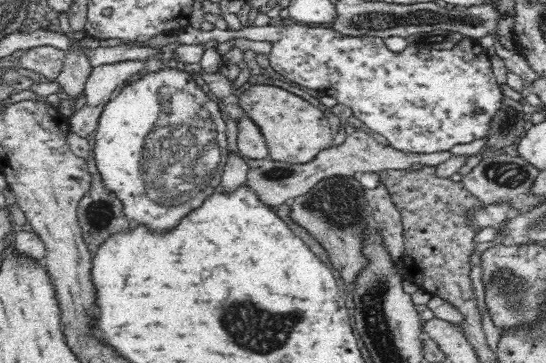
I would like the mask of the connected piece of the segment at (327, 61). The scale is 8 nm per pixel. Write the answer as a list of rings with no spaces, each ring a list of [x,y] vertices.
[[[292,20],[284,21],[282,24],[277,26],[249,25],[239,31],[231,31],[229,29],[220,30],[217,28],[213,28],[210,31],[204,31],[201,30],[201,28],[195,29],[190,25],[186,25],[181,30],[178,30],[177,33],[179,43],[186,43],[187,45],[201,45],[203,43],[207,43],[207,41],[223,42],[236,37],[245,37],[253,41],[268,41],[272,44],[272,50],[270,51],[270,65],[277,73],[286,77],[287,81],[294,85],[316,89],[321,93],[321,95],[330,95],[335,98],[339,104],[346,105],[351,108],[354,116],[361,122],[365,123],[369,128],[371,128],[371,130],[385,137],[391,147],[395,148],[397,151],[405,152],[407,154],[430,154],[435,152],[450,151],[450,149],[453,149],[455,145],[465,145],[475,140],[482,139],[491,133],[491,129],[493,129],[493,122],[495,122],[495,119],[499,117],[499,113],[503,111],[503,101],[505,101],[504,93],[502,92],[502,86],[497,84],[497,81],[495,80],[493,67],[491,66],[491,61],[489,60],[492,51],[485,49],[477,38],[462,38],[455,47],[452,47],[446,53],[443,53],[442,51],[437,51],[437,49],[431,51],[431,49],[419,49],[414,46],[406,46],[406,48],[401,52],[393,52],[387,48],[382,37],[345,37],[325,26],[310,27],[306,24],[299,24],[298,22]]]

